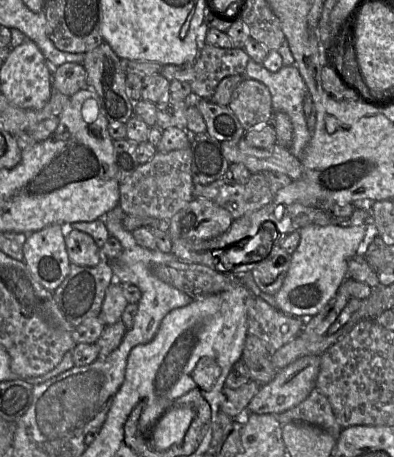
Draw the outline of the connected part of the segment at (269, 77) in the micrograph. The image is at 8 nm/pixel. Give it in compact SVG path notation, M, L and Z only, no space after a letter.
M249 59L244 75L246 78L256 80L264 84L269 89L274 113L284 112L288 115L292 125L293 133L293 138L289 146L289 150L296 158L301 160L309 143L311 132L307 127L306 118L303 112L303 101L306 94L309 94L309 92L297 67L295 65L283 66L277 72L270 72L265 69L262 64L258 64Z

